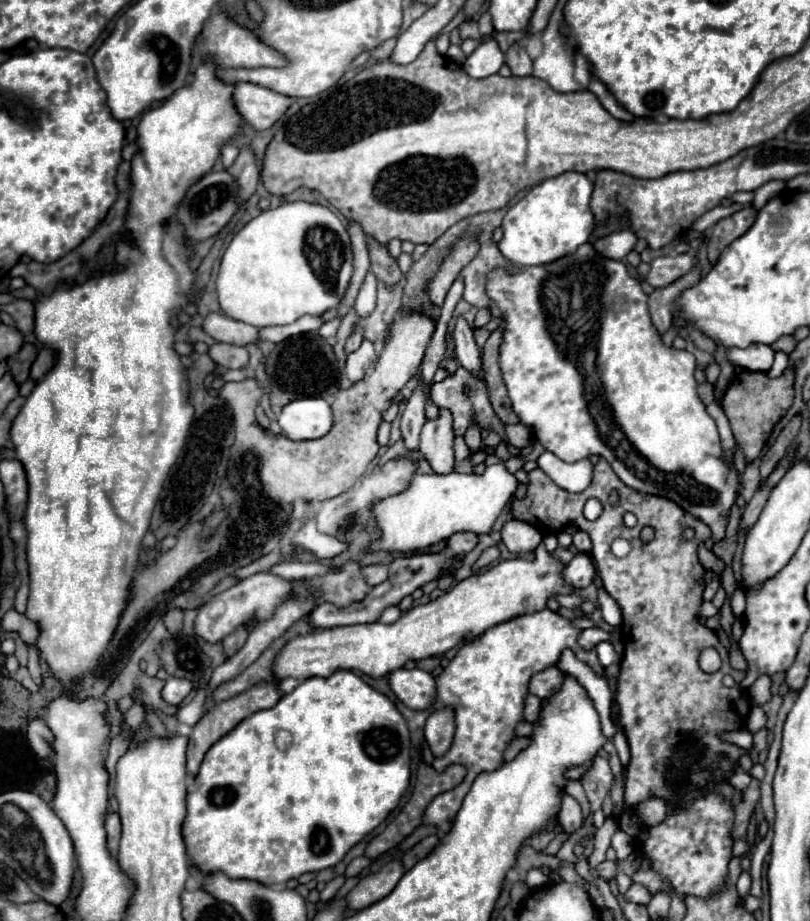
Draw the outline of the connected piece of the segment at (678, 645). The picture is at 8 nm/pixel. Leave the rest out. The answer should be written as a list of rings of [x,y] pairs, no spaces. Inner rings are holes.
[[[603,458],[593,468],[589,488],[579,494],[571,494],[555,486],[541,468],[531,470],[527,476],[527,496],[513,500],[513,518],[535,526],[543,534],[559,534],[567,524],[587,532],[593,542],[593,562],[603,586],[617,600],[623,612],[621,642],[625,652],[619,664],[621,672],[615,700],[621,708],[619,722],[631,748],[625,802],[629,808],[635,808],[647,798],[663,798],[669,808],[681,808],[689,796],[693,798],[693,792],[703,792],[705,788],[733,776],[733,772],[727,774],[719,768],[721,758],[739,762],[743,754],[749,754],[749,750],[721,738],[723,732],[743,728],[751,712],[751,698],[747,690],[739,686],[747,672],[731,668],[727,648],[719,642],[713,630],[699,622],[705,568],[699,564],[697,546],[711,538],[711,530],[701,520],[695,520],[695,516],[687,516],[687,512],[683,512],[683,508],[679,508],[673,500],[647,496],[639,490],[627,488]],[[611,490],[619,492],[619,506],[611,506],[607,502]],[[589,498],[597,498],[603,504],[601,516],[593,522],[583,516],[583,506]],[[625,512],[633,512],[637,516],[637,526],[625,526]],[[687,524],[695,528],[695,538],[689,542],[681,540],[681,530]],[[645,526],[655,530],[655,538],[649,544],[641,544],[639,540],[639,532]],[[615,538],[631,542],[631,552],[625,558],[617,558],[611,552]],[[705,648],[715,648],[721,654],[723,666],[715,674],[705,674],[699,668],[699,654]],[[727,674],[735,680],[735,686],[731,688],[723,686],[723,676]],[[683,718],[691,718],[695,722],[699,738],[681,744],[681,748],[671,748],[667,744],[669,728],[675,720]]]

